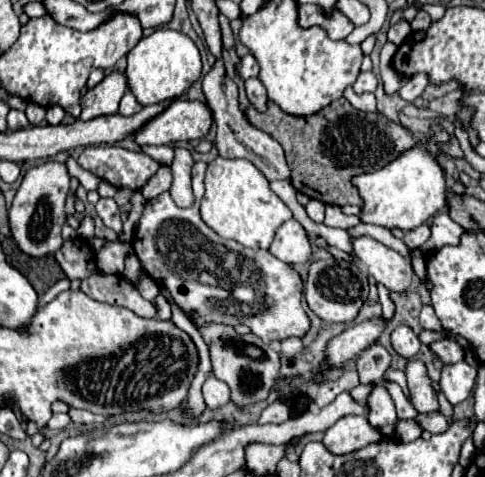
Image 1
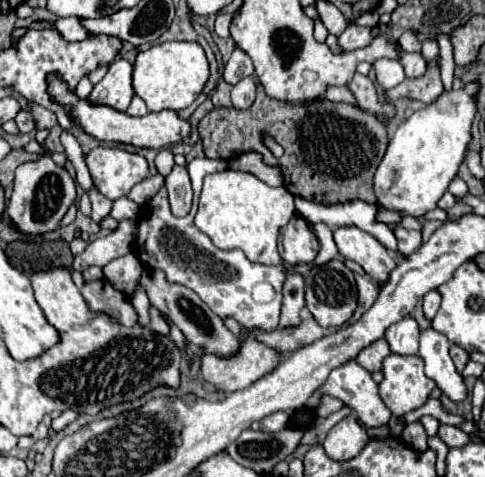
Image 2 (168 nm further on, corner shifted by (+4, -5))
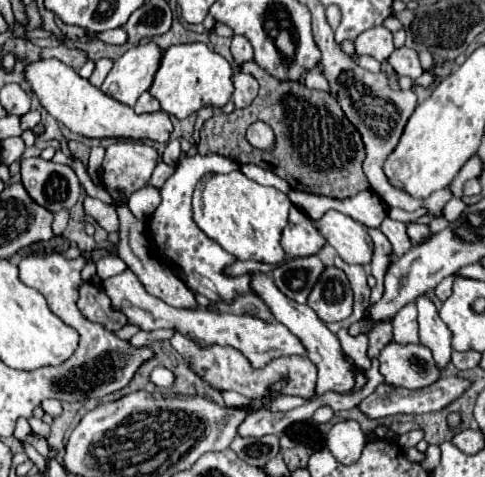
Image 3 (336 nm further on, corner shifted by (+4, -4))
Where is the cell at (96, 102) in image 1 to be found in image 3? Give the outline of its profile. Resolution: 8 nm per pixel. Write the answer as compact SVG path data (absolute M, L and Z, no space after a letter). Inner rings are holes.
M145 43L129 49L115 61L113 69L101 85L101 91L119 103L133 107L137 97L151 87L159 59L161 49L155 43Z

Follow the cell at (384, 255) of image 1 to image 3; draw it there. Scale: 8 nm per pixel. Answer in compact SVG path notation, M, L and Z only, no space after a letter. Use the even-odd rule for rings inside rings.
M327 211L319 219L319 233L337 249L347 263L367 265L373 259L373 241L367 227L339 211Z

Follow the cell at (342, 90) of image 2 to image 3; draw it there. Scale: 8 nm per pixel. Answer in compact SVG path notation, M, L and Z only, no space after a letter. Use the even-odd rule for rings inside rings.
M317 69L309 71L309 73L303 77L303 85L307 85L309 89L319 89L319 91L331 93L331 87L327 85L327 79L325 79L325 77L323 77L323 73L319 73Z

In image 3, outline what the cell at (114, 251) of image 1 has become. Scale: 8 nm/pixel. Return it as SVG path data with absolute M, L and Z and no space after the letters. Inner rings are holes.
M125 269L119 275L109 277L103 281L103 287L107 295L113 301L113 307L123 311L129 319L129 323L135 323L143 331L153 331L153 329L173 329L177 333L183 333L183 337L191 337L197 345L231 345L233 349L239 349L249 361L253 369L263 369L263 365L269 365L273 359L279 357L291 357L291 355L305 355L305 347L301 341L281 323L277 321L261 321L251 315L223 315L215 311L205 311L205 309L175 309L161 299L149 295L143 289L143 283L131 273L131 269Z

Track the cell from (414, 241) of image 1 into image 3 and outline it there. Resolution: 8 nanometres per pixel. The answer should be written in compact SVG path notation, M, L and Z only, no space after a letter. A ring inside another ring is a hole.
M385 217L381 223L381 231L387 235L387 239L393 245L393 253L395 257L401 257L403 253L407 253L407 249L411 249L411 239L407 237L407 225L401 221L393 221L391 217Z

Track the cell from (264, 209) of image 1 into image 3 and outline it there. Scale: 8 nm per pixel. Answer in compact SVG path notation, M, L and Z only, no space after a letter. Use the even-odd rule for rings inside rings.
M231 171L227 175L205 175L193 193L193 221L197 223L197 227L215 243L219 243L225 251L229 251L231 255L235 255L237 259L245 261L245 259L253 259L257 255L257 261L263 263L281 263L285 261L285 251L279 243L281 239L281 231L287 225L287 215L291 209L291 201L287 199L285 193L277 191L275 187L265 187L259 185L251 179L247 179L241 171Z

